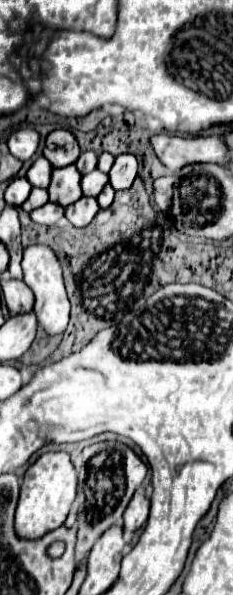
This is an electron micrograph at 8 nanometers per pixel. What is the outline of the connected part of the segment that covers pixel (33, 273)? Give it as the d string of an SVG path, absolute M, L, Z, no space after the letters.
M30 246L30 248L24 250L22 268L24 268L24 282L32 288L34 296L36 296L34 314L36 314L38 326L46 332L48 338L62 334L66 330L66 324L68 324L70 302L68 302L68 296L66 296L66 290L64 290L62 268L58 264L56 254L48 246Z

